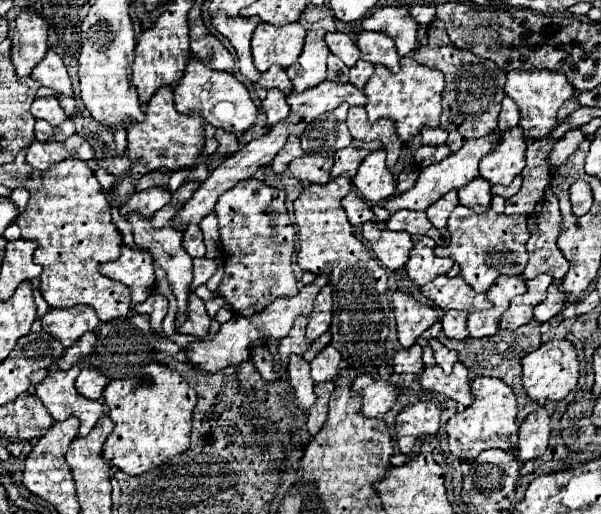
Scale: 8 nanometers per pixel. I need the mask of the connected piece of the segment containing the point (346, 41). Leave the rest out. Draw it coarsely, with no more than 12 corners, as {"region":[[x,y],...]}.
{"region":[[341,31],[325,35],[333,55],[345,65],[359,61],[355,41]]}

